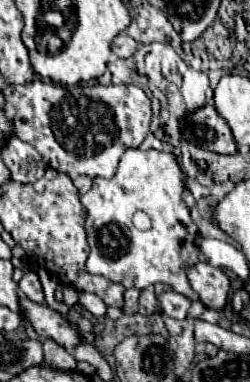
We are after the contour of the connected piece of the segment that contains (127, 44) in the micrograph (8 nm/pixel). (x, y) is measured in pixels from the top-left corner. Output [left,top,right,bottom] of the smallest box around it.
[111,32,137,58]

